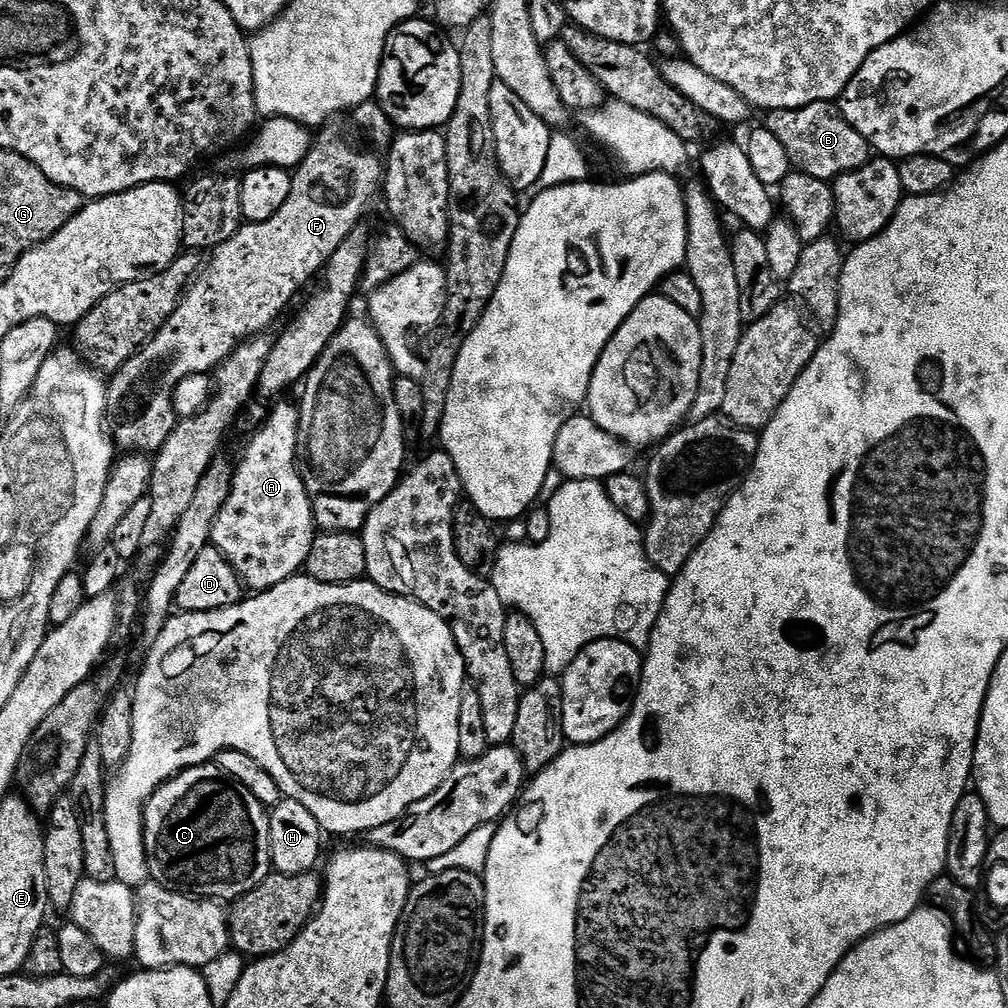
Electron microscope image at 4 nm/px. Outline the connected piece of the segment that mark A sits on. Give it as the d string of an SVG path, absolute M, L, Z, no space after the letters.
M280 404L268 416L268 421L253 434L248 440L248 445L244 448L244 453L240 456L240 465L235 465L232 473L232 487L228 489L228 497L222 506L214 523L212 523L212 535L210 539L211 547L216 548L224 556L226 562L231 566L236 575L240 577L243 587L253 593L265 592L268 588L278 586L278 582L286 582L290 577L297 575L303 569L306 558L310 554L310 546L316 541L318 529L314 515L314 501L308 495L304 483L300 478L300 469L296 463L296 439L298 438L298 426L300 425L300 413L297 405Z

